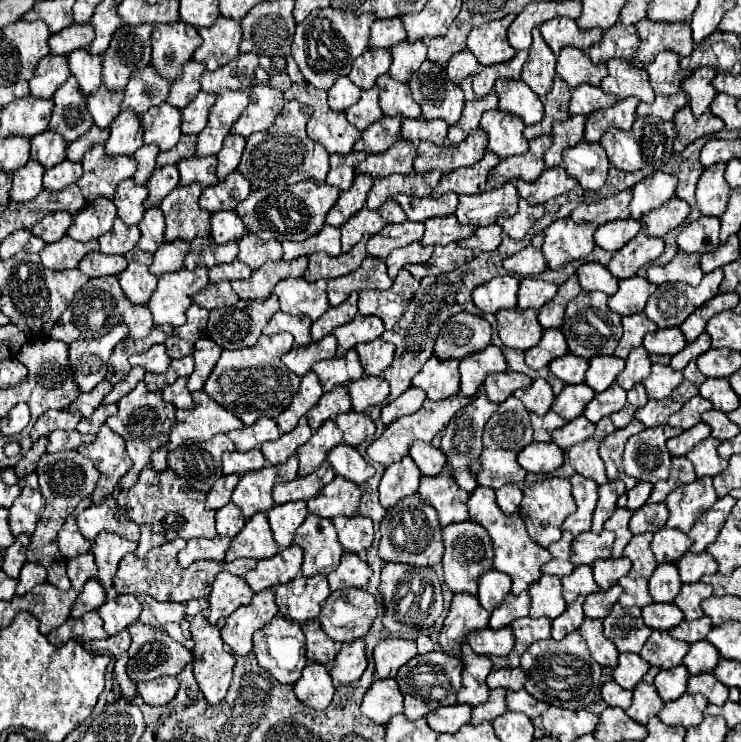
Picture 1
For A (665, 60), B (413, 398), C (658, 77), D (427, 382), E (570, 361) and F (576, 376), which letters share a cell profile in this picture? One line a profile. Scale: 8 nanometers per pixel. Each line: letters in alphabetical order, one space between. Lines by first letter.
A C
B
D
E F

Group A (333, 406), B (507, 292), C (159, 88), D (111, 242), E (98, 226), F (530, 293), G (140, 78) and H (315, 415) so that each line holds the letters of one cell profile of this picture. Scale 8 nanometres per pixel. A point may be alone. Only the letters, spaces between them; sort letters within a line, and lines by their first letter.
A H
B
C G
D
E
F

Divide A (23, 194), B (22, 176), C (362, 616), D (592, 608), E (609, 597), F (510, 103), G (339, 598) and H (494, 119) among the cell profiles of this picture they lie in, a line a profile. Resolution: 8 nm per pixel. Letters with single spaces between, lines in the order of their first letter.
A B
C G
D E
F
H

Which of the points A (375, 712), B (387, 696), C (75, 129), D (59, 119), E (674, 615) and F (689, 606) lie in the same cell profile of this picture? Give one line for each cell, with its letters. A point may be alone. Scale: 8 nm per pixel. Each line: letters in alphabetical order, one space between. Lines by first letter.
A B
C D
E
F

